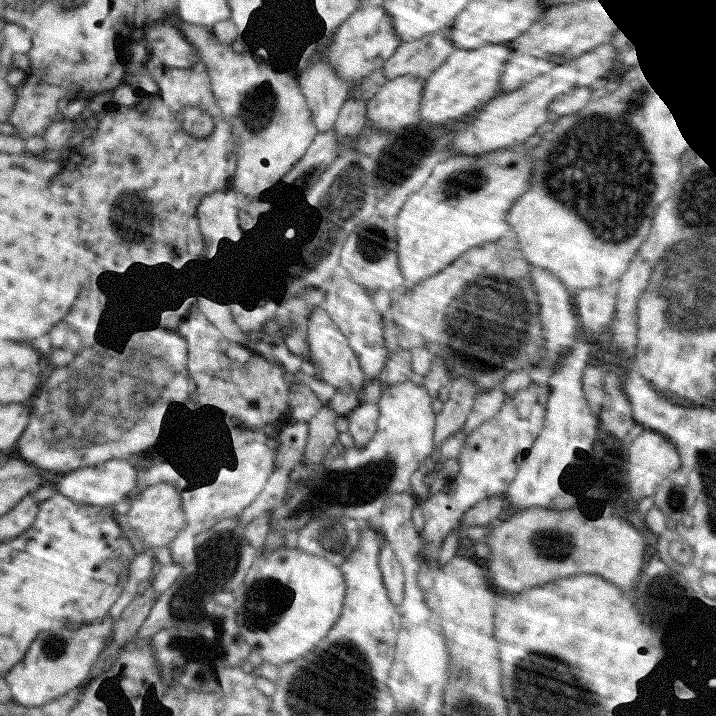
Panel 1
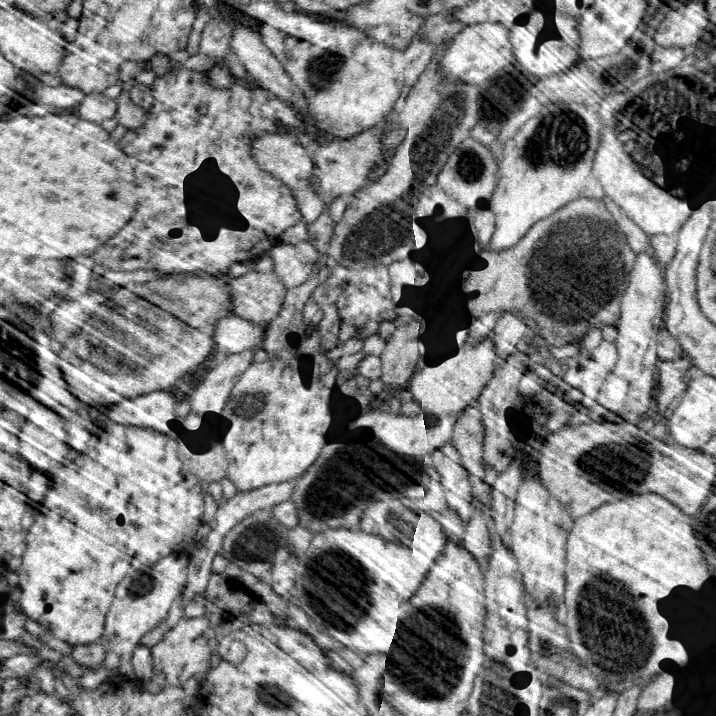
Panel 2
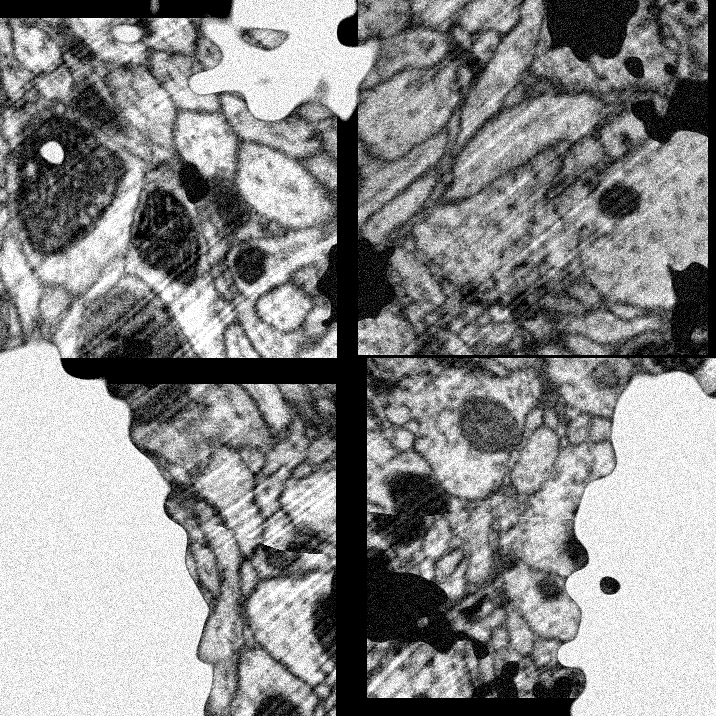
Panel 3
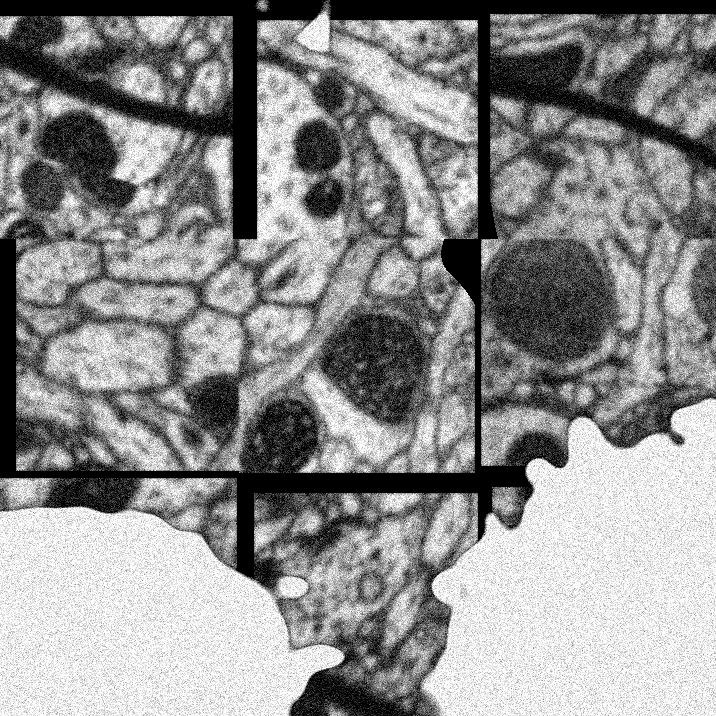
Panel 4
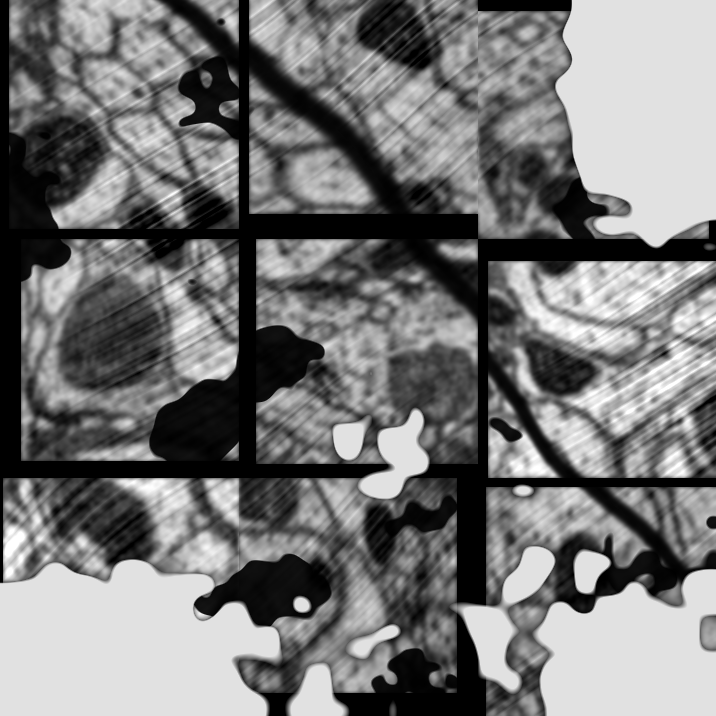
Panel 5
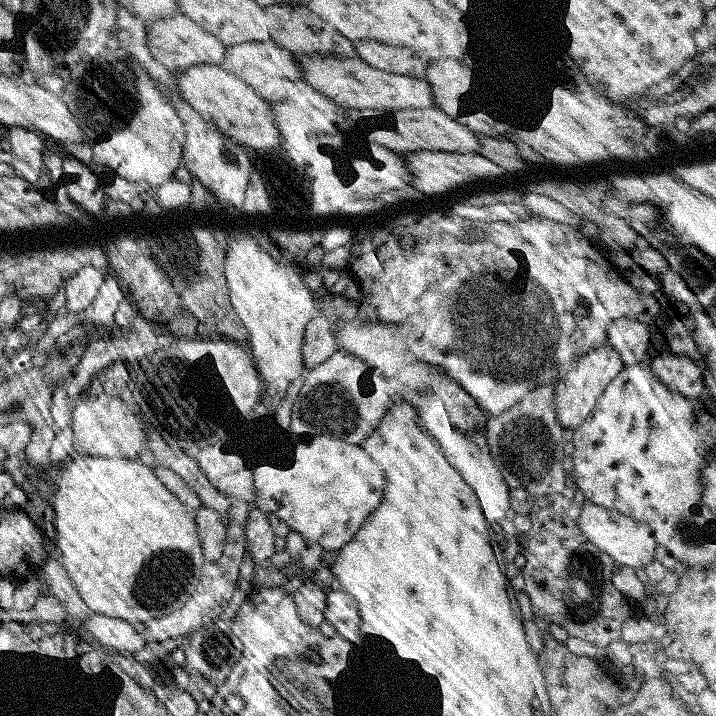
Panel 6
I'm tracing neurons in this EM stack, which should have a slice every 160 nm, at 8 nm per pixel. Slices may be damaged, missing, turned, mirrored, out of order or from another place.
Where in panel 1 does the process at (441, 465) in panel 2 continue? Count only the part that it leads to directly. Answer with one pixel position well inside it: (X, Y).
(393, 576)

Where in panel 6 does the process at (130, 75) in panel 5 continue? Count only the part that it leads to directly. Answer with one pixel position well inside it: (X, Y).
(174, 42)

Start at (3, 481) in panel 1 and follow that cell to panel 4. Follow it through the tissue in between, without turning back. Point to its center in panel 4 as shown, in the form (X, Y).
(519, 185)

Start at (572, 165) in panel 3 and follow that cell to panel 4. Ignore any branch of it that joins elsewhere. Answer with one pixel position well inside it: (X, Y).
(423, 217)

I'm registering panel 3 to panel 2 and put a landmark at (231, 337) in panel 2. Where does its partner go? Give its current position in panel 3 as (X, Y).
(516, 368)

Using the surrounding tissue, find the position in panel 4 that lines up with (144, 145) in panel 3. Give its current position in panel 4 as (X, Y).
(304, 348)

